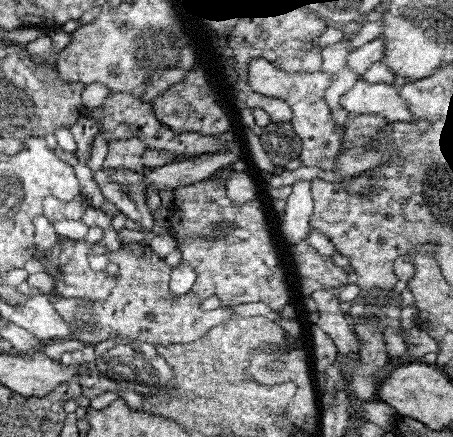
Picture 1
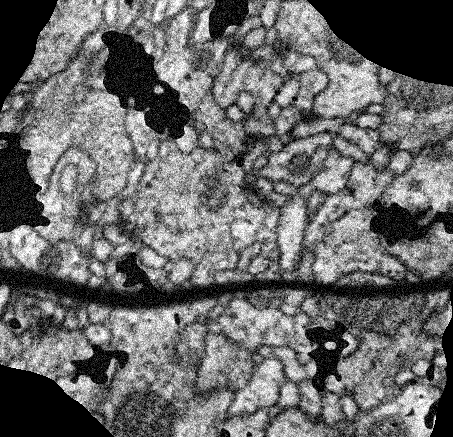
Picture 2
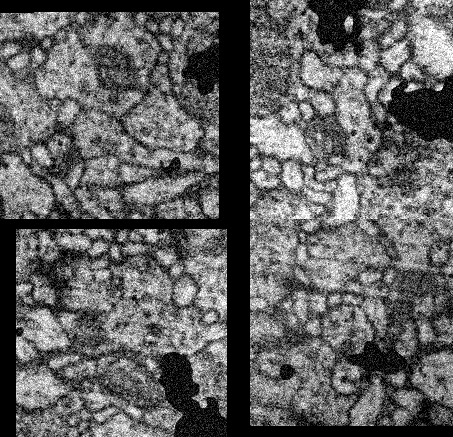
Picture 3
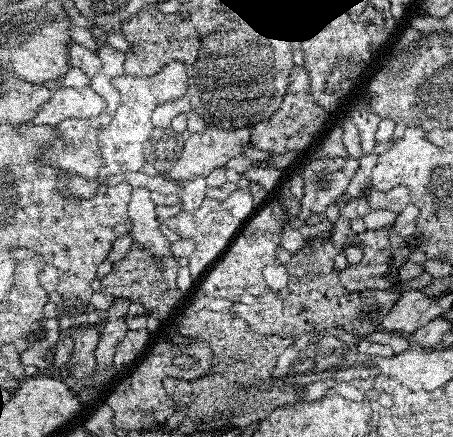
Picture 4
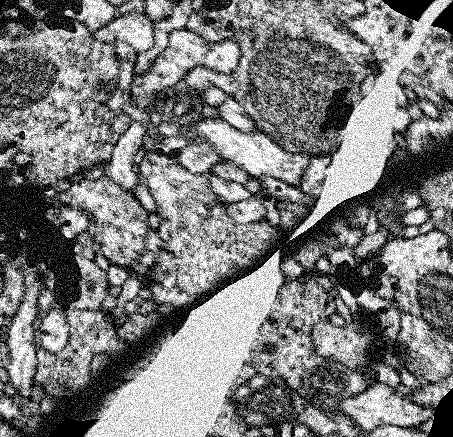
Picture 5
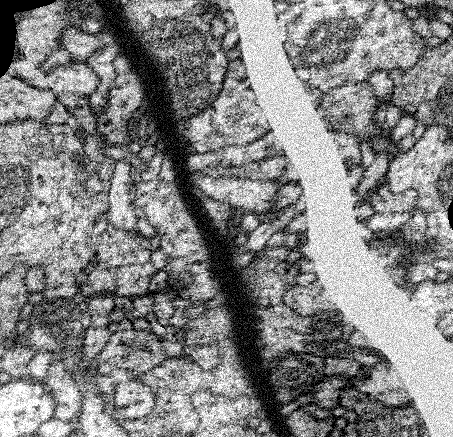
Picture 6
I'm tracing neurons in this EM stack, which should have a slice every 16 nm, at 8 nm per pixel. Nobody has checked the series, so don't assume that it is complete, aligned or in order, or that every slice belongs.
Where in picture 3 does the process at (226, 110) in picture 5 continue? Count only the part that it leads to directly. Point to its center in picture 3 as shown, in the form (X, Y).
(290, 114)

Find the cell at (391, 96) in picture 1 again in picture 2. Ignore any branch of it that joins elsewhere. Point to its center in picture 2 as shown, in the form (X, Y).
(260, 389)

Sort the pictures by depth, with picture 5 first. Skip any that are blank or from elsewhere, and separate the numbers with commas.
5, 6, 3, 1, 4, 2

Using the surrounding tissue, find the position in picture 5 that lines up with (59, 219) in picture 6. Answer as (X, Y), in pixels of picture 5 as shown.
(61, 124)

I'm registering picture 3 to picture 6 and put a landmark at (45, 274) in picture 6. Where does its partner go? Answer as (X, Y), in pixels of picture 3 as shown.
(430, 248)

